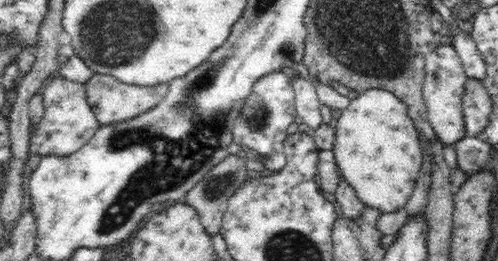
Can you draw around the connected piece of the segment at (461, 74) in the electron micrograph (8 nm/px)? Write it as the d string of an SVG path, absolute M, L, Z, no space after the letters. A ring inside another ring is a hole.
M440 45L425 55L425 75L421 92L427 107L429 122L437 138L444 145L454 145L465 137L462 98L468 79L456 50L452 45Z

